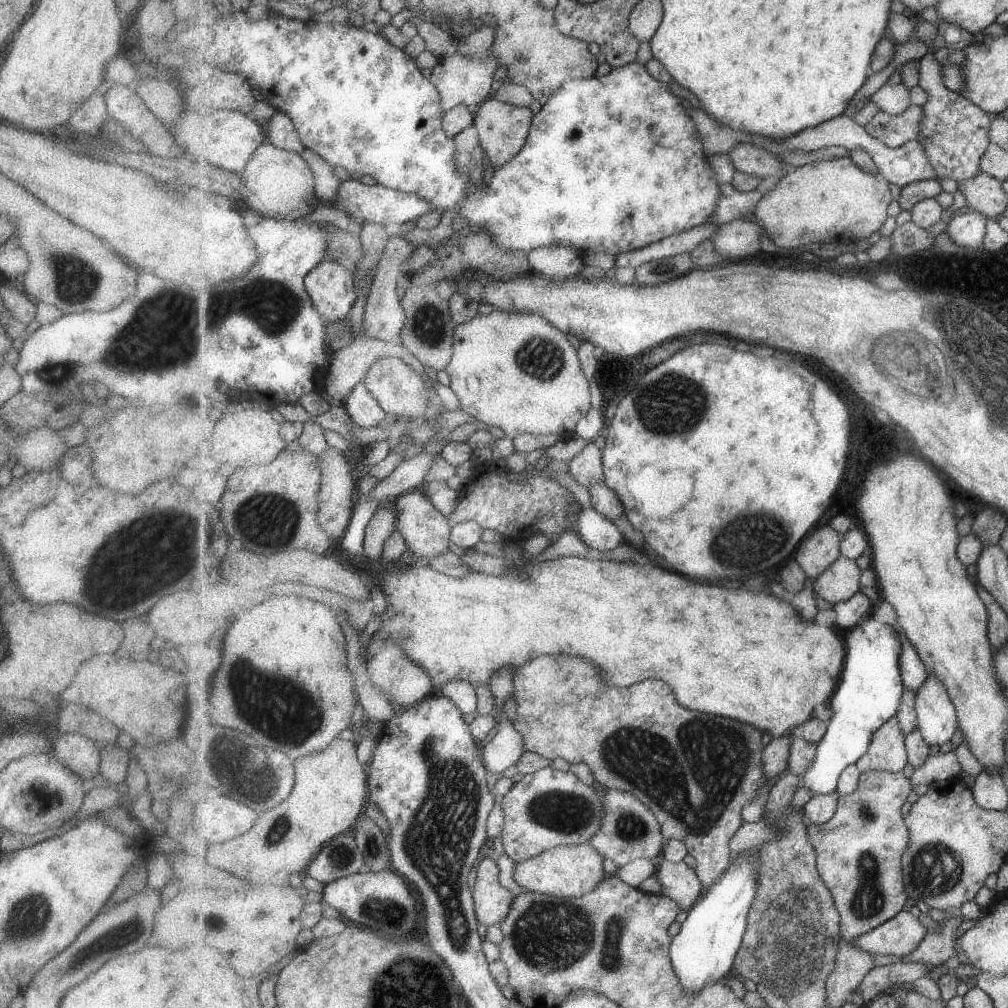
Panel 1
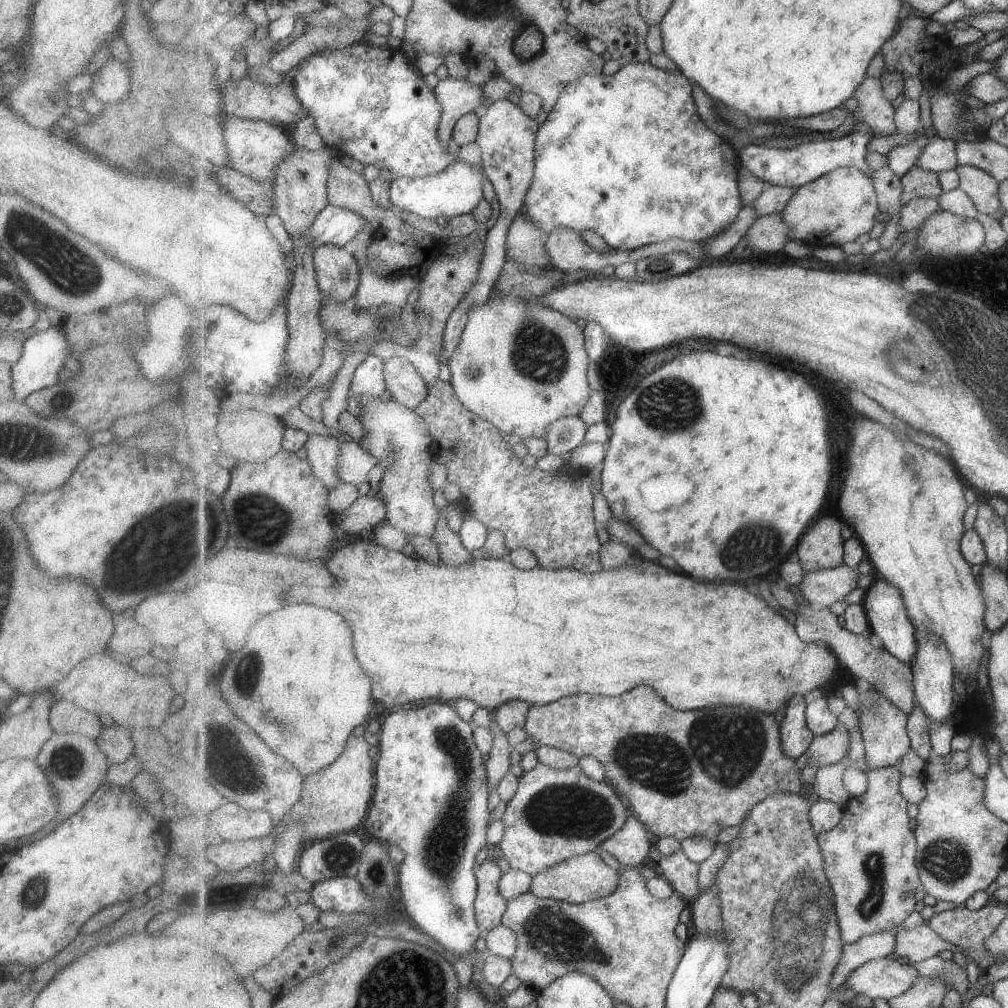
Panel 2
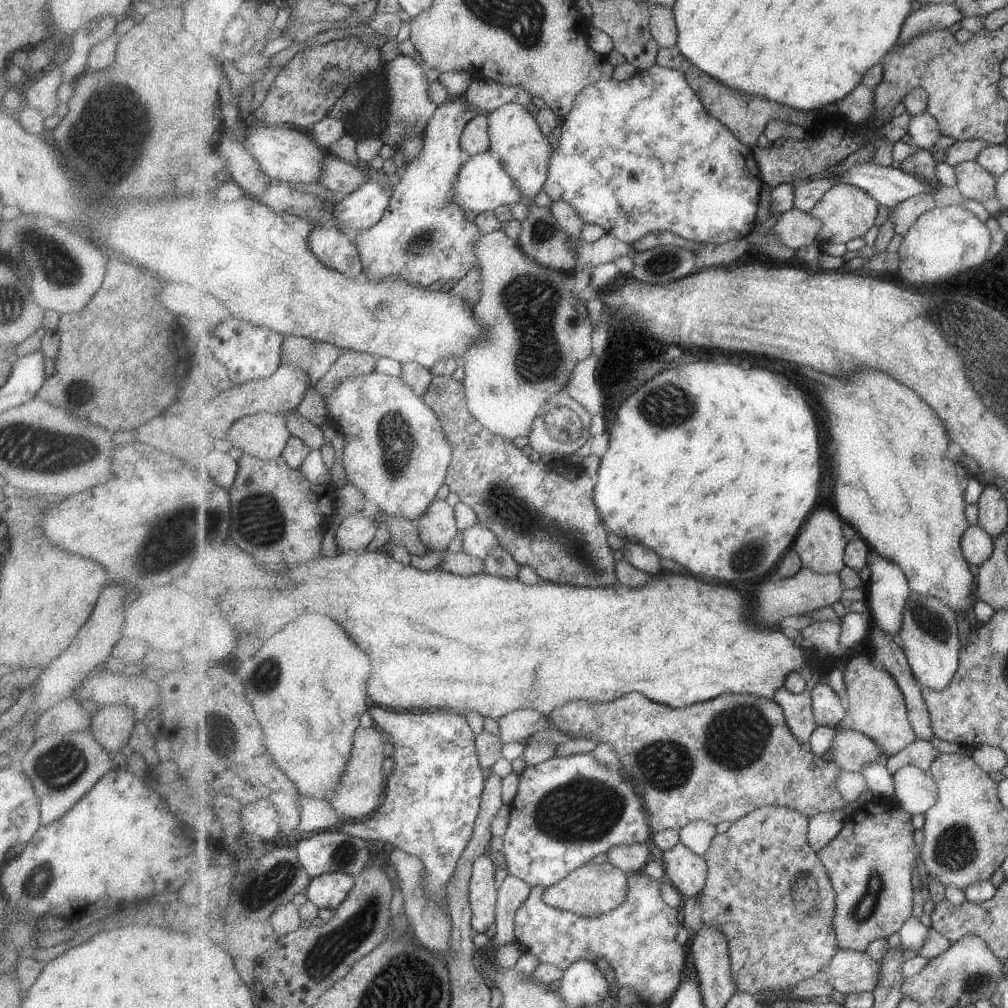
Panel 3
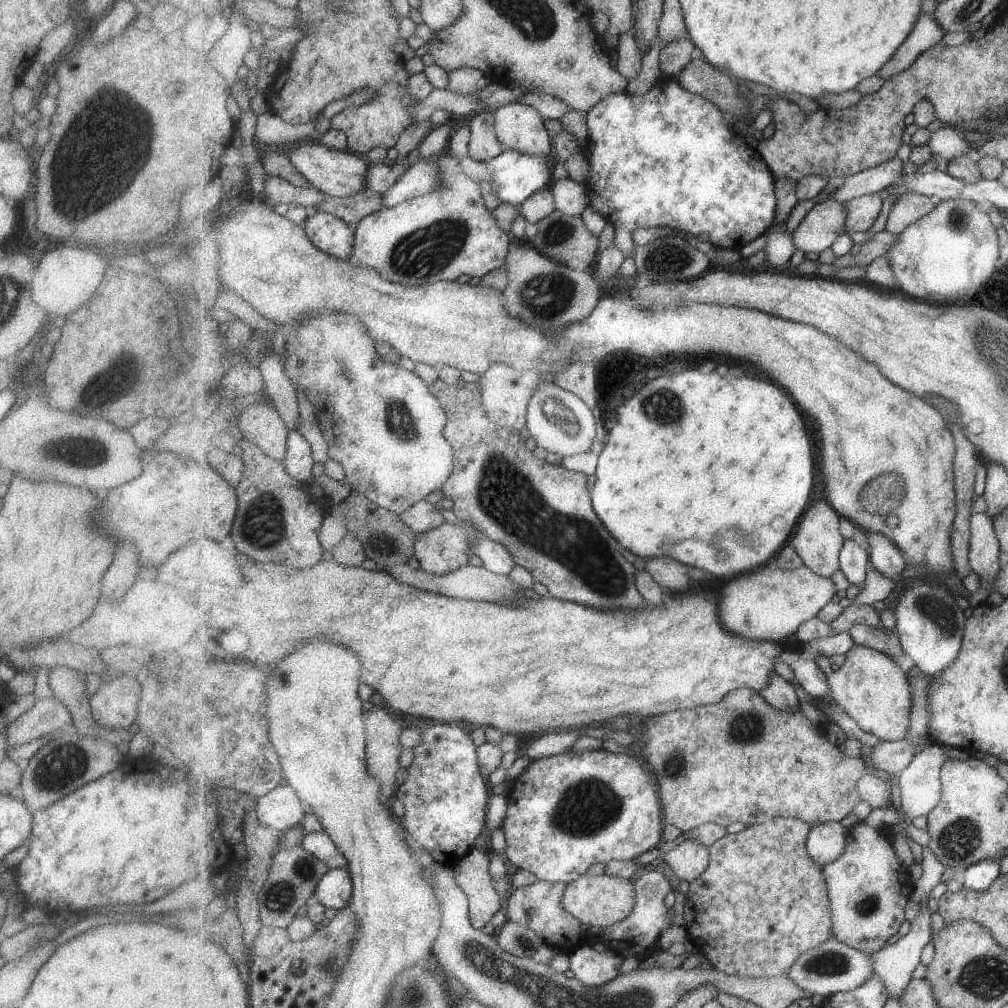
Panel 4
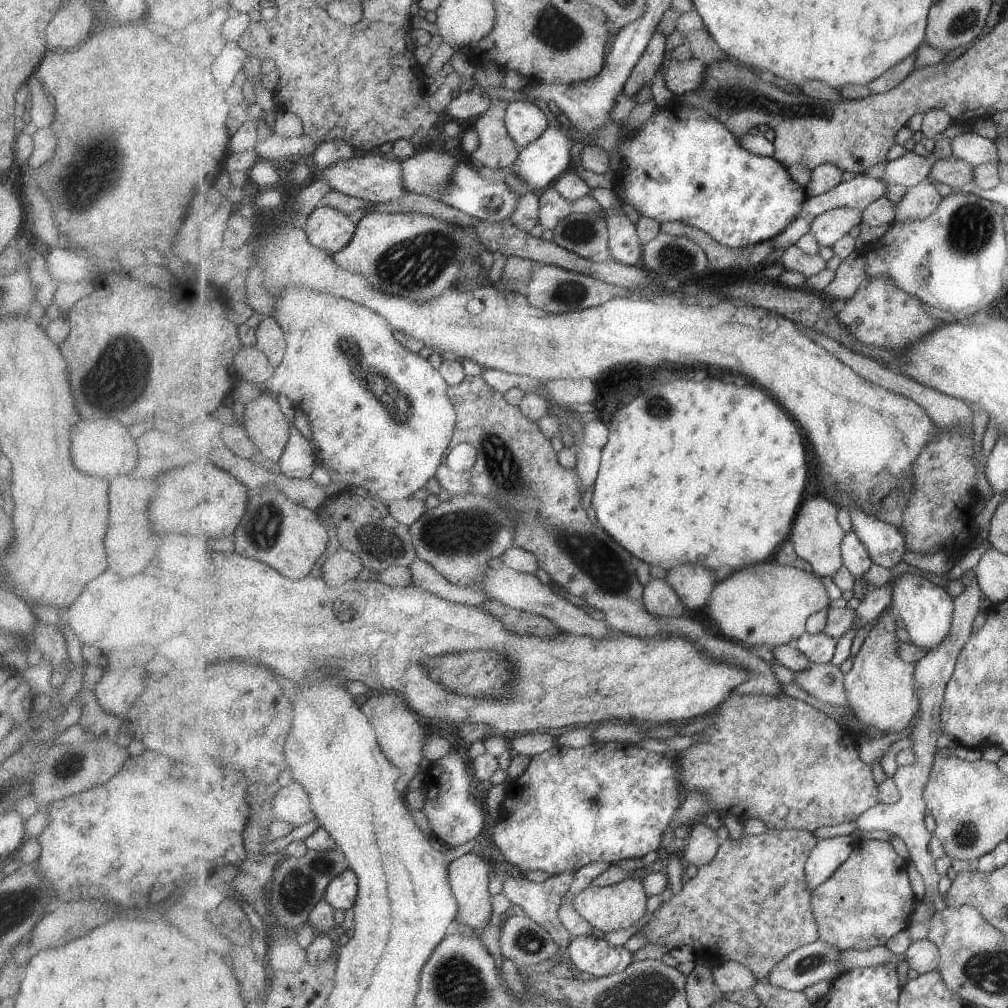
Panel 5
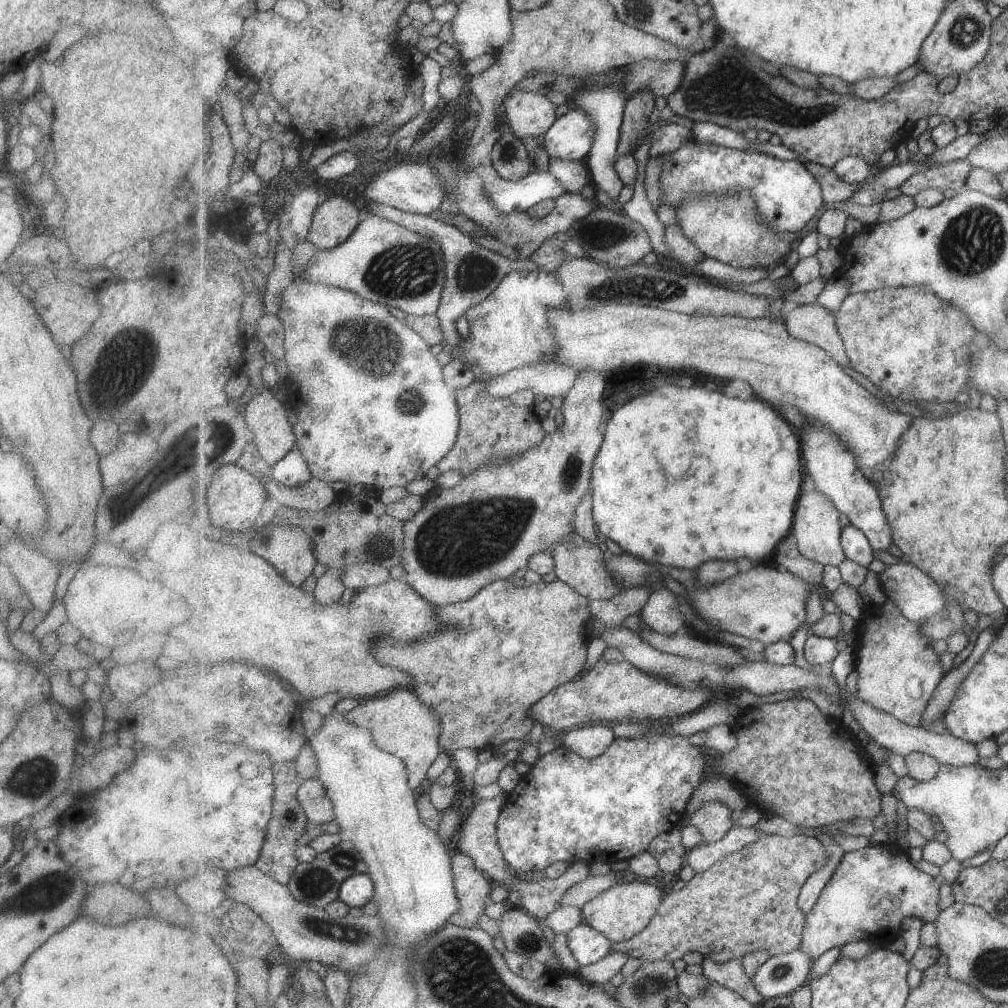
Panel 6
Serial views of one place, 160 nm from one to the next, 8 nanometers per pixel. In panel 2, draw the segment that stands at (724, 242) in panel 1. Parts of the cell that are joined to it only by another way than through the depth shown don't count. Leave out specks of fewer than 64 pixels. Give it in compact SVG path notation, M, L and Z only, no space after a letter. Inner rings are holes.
M781 213L765 215L759 218L745 234L747 244L753 252L777 254L786 249L789 242L789 224Z

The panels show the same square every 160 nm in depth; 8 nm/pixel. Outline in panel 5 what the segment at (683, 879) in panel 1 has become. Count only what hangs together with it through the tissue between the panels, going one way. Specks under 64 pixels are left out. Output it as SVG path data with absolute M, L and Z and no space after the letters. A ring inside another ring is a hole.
M699 819L691 827L691 832L683 857L689 864L688 866L697 866L700 869L705 864L711 864L711 860L714 860L717 855L722 841L717 836L717 830L709 828L703 819Z

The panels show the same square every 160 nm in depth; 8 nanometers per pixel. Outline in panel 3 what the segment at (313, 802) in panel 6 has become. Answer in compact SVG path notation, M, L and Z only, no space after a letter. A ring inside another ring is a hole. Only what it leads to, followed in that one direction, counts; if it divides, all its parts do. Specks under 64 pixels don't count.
M268 799L247 804L243 812L243 822L245 822L245 832L249 830L251 834L263 840L271 841L281 832L280 816Z

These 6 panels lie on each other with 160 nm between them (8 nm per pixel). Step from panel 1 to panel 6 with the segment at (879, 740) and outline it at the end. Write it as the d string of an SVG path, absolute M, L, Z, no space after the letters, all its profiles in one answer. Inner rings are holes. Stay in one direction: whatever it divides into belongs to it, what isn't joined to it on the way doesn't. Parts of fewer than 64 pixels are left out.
M889 599L885 604L869 603L863 618L863 638L858 651L856 672L858 673L857 694L861 700L868 702L871 706L893 715L897 720L919 727L924 718L924 712L928 707L939 683L944 679L947 672L943 672L939 654L931 646L931 638L921 634L921 624L909 620L904 612Z

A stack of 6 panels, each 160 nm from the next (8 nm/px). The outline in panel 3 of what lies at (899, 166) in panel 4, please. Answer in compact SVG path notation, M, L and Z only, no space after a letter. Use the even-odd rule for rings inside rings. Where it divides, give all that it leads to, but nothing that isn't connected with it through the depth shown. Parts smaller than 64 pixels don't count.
M819 175L814 180L797 181L795 185L795 206L793 209L812 212L819 200L842 181L837 178L821 178Z

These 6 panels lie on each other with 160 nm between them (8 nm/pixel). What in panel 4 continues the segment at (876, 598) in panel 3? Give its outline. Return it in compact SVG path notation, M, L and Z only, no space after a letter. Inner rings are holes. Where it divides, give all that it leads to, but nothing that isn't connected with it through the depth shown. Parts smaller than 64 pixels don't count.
M871 530L864 531L862 535L869 543L872 563L879 573L891 578L892 581L903 583L904 586L910 582L902 578L902 572L908 565L904 554L887 536L876 533Z

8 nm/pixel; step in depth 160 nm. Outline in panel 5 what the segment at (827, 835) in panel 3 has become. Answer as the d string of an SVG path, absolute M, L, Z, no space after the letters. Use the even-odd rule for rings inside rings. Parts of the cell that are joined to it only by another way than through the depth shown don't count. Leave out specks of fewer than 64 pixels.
M851 836L825 838L817 842L806 863L806 876L809 886L815 888L837 871L837 868L849 859L853 853L856 839Z

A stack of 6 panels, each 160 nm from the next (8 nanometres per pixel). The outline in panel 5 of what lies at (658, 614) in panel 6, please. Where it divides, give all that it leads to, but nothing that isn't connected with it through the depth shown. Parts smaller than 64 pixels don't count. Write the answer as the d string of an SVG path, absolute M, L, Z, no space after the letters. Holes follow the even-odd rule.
M651 578L644 587L643 600L647 609L659 616L672 616L682 603L673 586L666 580Z

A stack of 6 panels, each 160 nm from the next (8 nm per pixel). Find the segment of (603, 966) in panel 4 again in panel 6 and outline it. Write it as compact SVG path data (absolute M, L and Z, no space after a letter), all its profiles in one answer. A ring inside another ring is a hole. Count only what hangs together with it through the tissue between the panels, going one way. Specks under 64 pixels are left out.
M585 921L569 931L567 936L574 957L581 967L596 963L613 953L615 942Z

